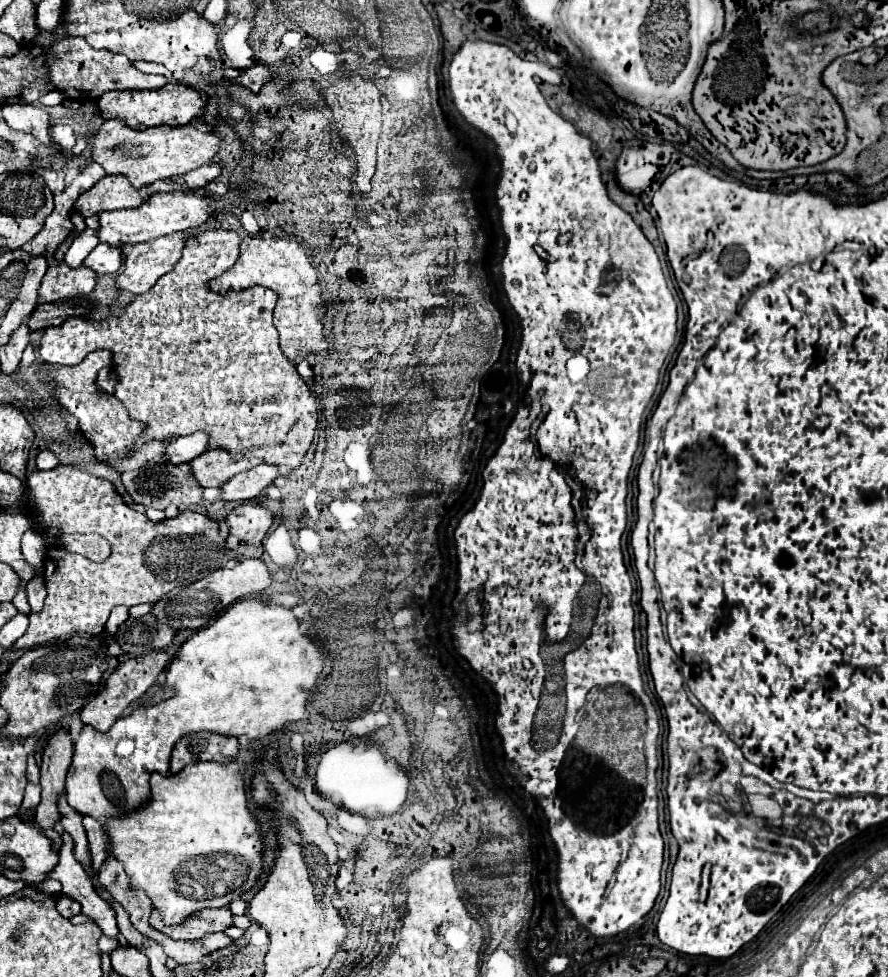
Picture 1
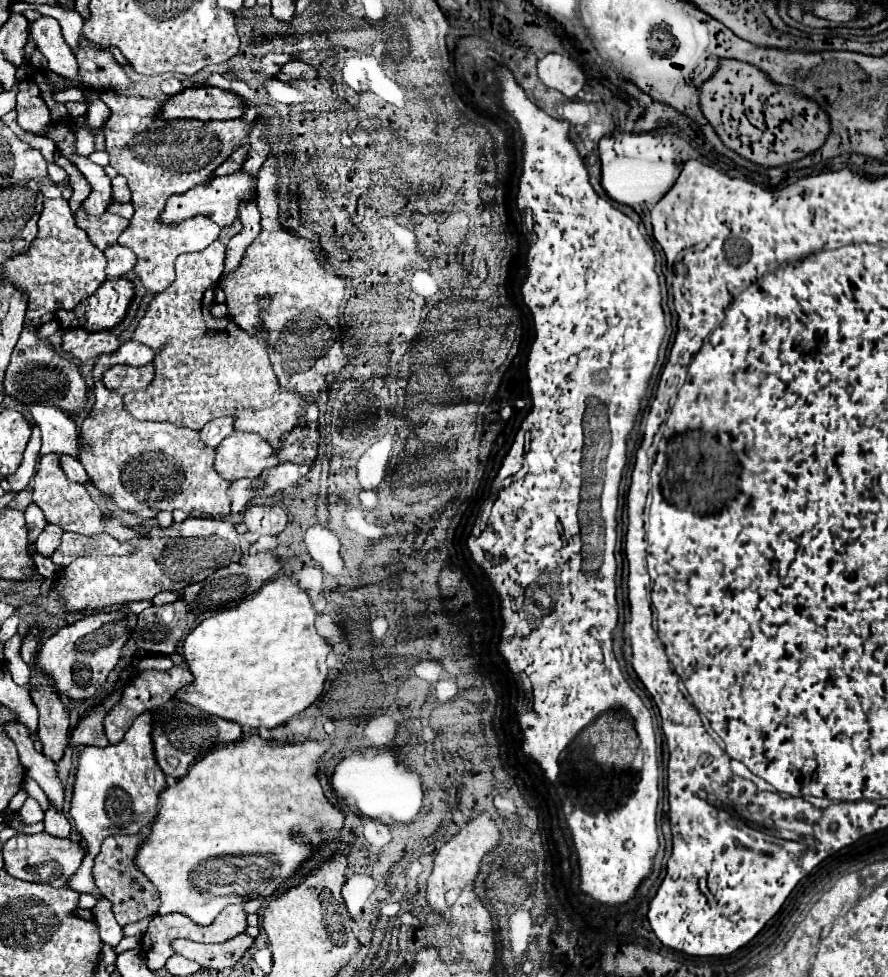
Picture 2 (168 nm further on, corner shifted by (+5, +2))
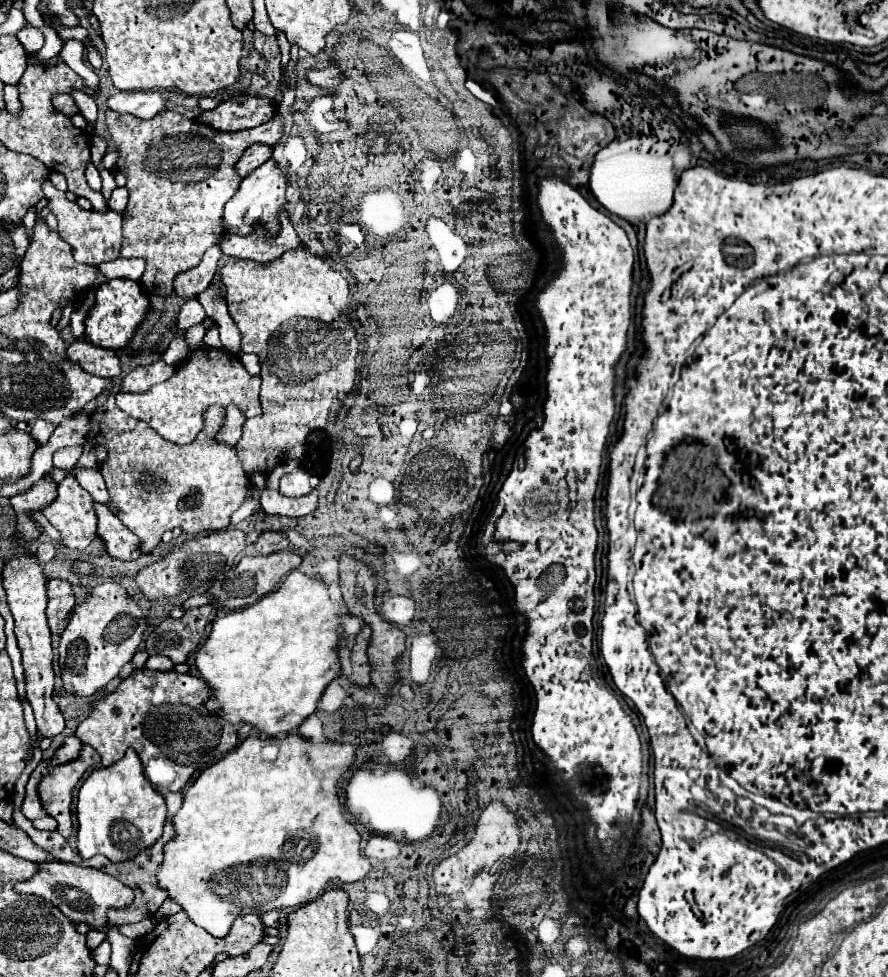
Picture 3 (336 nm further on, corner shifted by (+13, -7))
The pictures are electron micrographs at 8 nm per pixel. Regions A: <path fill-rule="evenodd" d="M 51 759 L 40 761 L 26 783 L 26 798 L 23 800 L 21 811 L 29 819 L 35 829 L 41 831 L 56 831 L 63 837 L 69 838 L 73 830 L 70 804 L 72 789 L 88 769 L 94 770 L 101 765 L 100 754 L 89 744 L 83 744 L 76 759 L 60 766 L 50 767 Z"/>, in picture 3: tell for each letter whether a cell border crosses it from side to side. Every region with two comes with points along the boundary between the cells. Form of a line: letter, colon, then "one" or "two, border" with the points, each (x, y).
A: two, border (50, 767), (41, 776), (37, 784), (37, 794), (43, 808), (56, 821), (57, 829)

